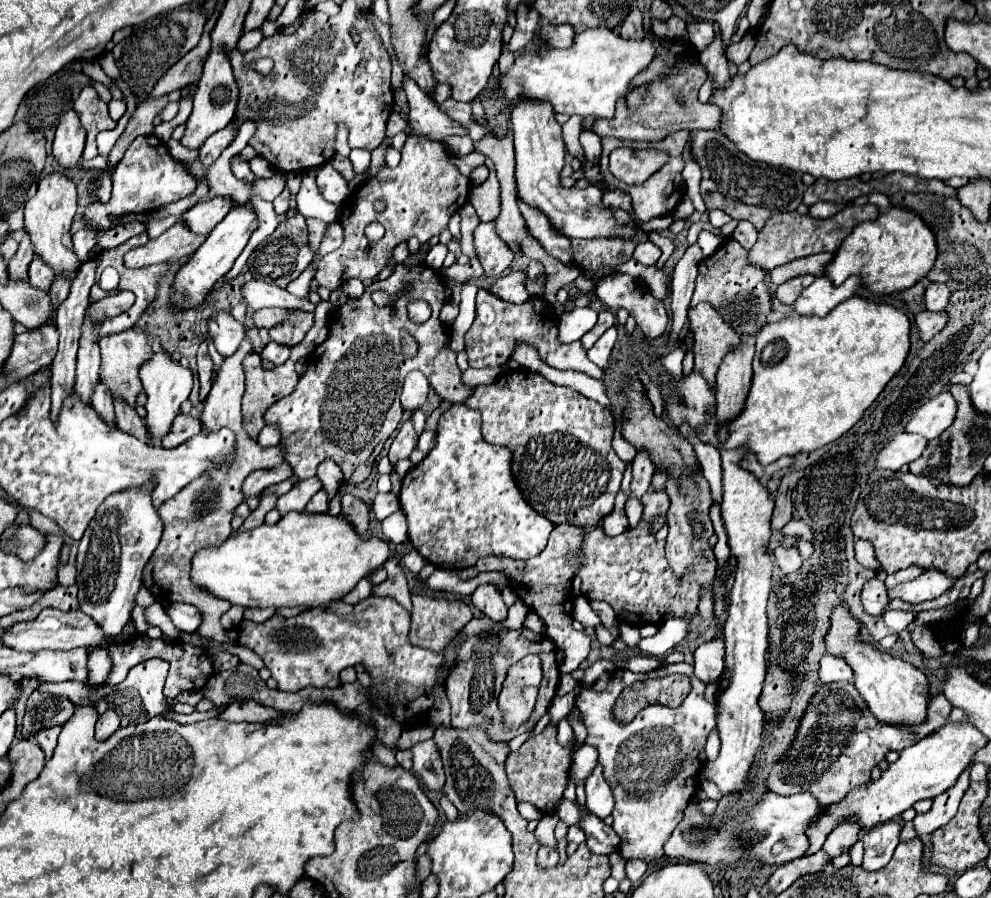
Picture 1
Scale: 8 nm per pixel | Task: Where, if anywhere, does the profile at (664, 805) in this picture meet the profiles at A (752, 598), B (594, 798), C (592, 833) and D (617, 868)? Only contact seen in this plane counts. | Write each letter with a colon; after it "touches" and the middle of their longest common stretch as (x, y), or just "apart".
A: touches (716, 716)
B: touches (609, 786)
C: touches (618, 835)
D: touches (621, 855)

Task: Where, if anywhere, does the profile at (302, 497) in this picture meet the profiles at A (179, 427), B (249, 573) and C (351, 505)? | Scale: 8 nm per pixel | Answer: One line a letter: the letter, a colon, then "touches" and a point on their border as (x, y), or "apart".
A: apart
B: touches (293, 511)
C: apart

